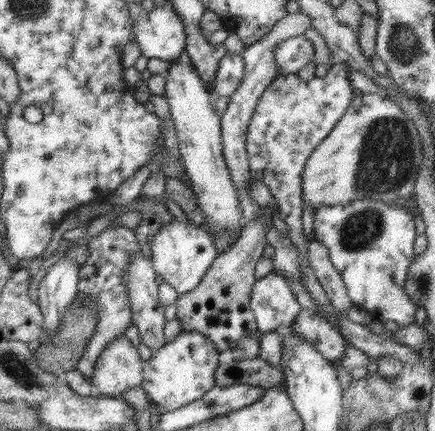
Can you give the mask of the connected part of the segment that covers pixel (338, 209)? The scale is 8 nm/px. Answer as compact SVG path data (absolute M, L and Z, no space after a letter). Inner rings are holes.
M357 198L342 205L319 206L315 209L313 230L314 240L328 247L333 266L342 274L354 305L362 308L371 316L371 320L385 322L392 320L399 327L412 324L416 307L406 296L405 279L409 275L410 262L414 260L412 240L414 228L412 214L397 205L388 205L382 200Z

